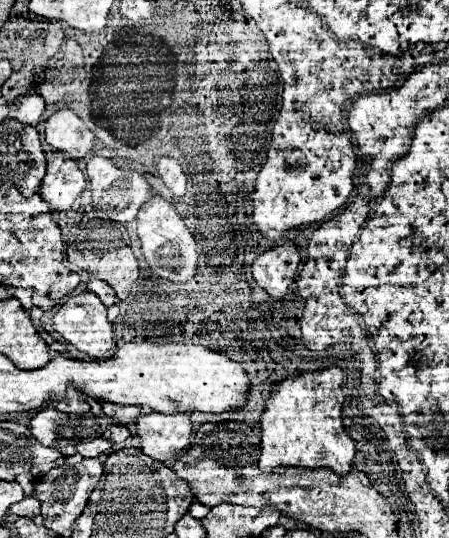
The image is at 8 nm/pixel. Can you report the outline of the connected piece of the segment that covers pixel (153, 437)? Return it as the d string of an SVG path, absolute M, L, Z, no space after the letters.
M149 412L137 420L137 436L143 440L143 454L163 464L175 462L189 446L189 414Z

